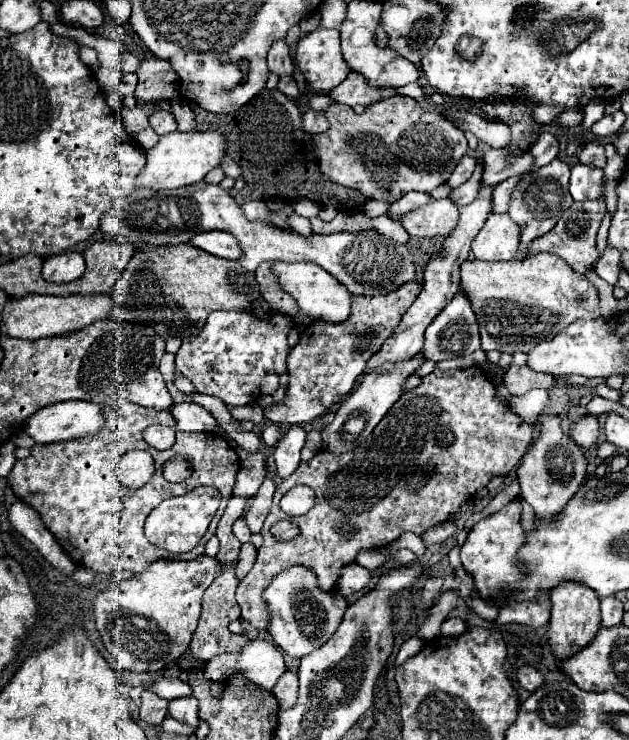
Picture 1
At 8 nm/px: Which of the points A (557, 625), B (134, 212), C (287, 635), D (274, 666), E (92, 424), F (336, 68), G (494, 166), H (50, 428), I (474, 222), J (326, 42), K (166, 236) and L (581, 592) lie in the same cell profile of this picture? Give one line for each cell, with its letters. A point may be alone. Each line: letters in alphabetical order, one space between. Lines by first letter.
A L
B K
C
D
E H
F J
G
I

